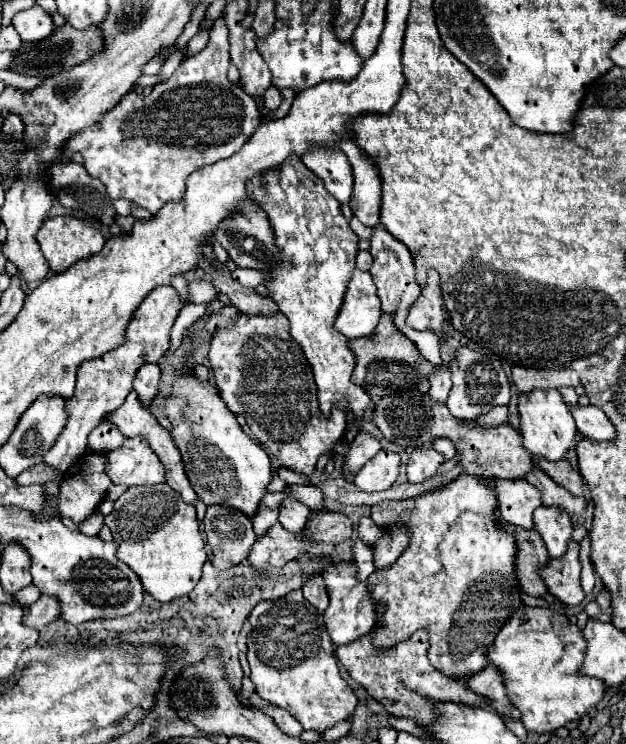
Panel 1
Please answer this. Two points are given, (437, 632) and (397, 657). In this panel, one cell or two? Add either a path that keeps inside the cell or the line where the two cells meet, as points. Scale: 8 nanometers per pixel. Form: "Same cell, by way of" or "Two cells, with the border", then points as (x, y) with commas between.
Two cells, with the border (373, 644), (377, 651), (388, 651), (395, 648), (401, 641), (408, 640), (417, 631), (425, 631), (429, 642), (427, 657), (429, 663), (434, 667)

